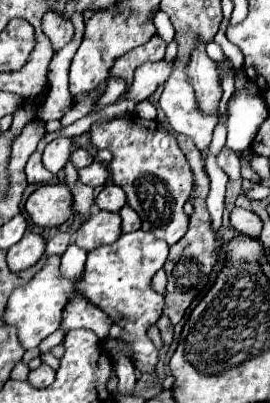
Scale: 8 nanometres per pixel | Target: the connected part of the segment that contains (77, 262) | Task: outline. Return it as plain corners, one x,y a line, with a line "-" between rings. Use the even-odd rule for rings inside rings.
70,244
68,250
62,256
62,266
60,266
62,276
66,276
72,282
80,280
82,278
82,270
84,270
84,262
86,262
86,254
88,254
86,250
78,248
76,244

